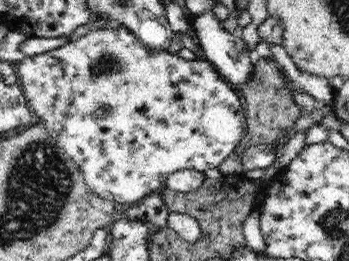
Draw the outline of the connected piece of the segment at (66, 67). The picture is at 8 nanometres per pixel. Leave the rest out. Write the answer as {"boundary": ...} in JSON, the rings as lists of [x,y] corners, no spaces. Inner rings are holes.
{"boundary":[[[106,27],[89,31],[77,41],[67,43],[58,49],[30,57],[24,57],[17,65],[19,83],[28,105],[39,117],[39,124],[43,124],[55,145],[64,150],[77,163],[84,182],[102,198],[110,198],[119,207],[135,204],[137,201],[157,193],[165,188],[167,178],[172,173],[185,168],[197,171],[218,169],[227,157],[238,153],[239,142],[244,138],[248,128],[247,117],[243,113],[241,95],[237,88],[229,85],[218,71],[207,60],[186,61],[178,55],[171,55],[168,51],[153,51],[143,46],[141,41],[130,30],[125,28]]]}

